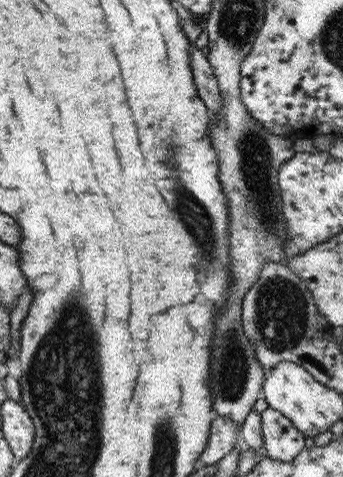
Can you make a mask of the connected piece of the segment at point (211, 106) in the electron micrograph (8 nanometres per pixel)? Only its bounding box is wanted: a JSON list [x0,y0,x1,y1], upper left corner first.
[189,43,221,115]

